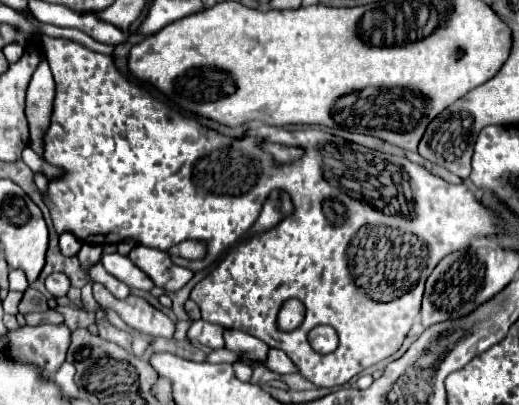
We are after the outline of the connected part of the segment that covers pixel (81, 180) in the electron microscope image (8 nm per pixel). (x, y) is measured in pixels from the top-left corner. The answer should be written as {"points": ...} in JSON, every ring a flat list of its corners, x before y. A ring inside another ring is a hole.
{"points":[[41,36,40,45,45,47,43,51,57,84,53,120,45,134,45,160,55,168,61,168,63,176,59,180,49,180,47,192,43,192,43,202,51,212,57,234,71,232,81,242,89,244,133,240,135,244,163,252,189,238,205,240,209,248,203,260,175,260,175,264,189,270,207,270,207,276,191,290,191,300,199,304,201,318,223,328,249,332,267,346,287,352,299,374,315,386,341,386,361,370,381,362,401,348,415,316,419,314,423,298,425,280,415,284,415,276,419,276,417,272,423,268,423,260,419,260,419,256,427,256,429,252,423,274,431,274,441,258,469,246,471,238,489,236,497,230,499,220,475,200,465,184,449,184,407,158,369,150,339,136,335,136,333,142,333,136,323,130,299,130,295,136,285,128,261,126,257,128,257,136,221,136,153,98,147,88,123,76,113,66,111,56,91,52,65,38],[259,140,301,146,305,148,305,156,291,166,273,170,271,156,257,146],[271,190,285,190,293,196,293,216,285,218,285,222,279,222,269,232,241,242,257,220,261,204],[385,220,395,220,395,228,367,226,385,224],[287,298,299,298,307,308,305,320,297,332,277,330,277,312],[319,324,329,324,337,330,339,346,331,354,319,354,307,342,307,332]]}

